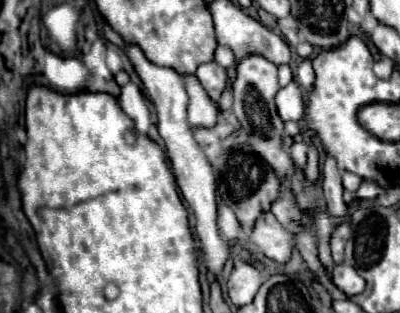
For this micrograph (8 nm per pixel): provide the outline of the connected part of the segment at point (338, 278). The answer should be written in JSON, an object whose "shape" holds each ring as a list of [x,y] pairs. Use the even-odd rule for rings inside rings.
{"shape":[[[335,264],[335,268],[333,268],[333,282],[345,294],[359,294],[365,288],[365,280],[349,264]]]}

